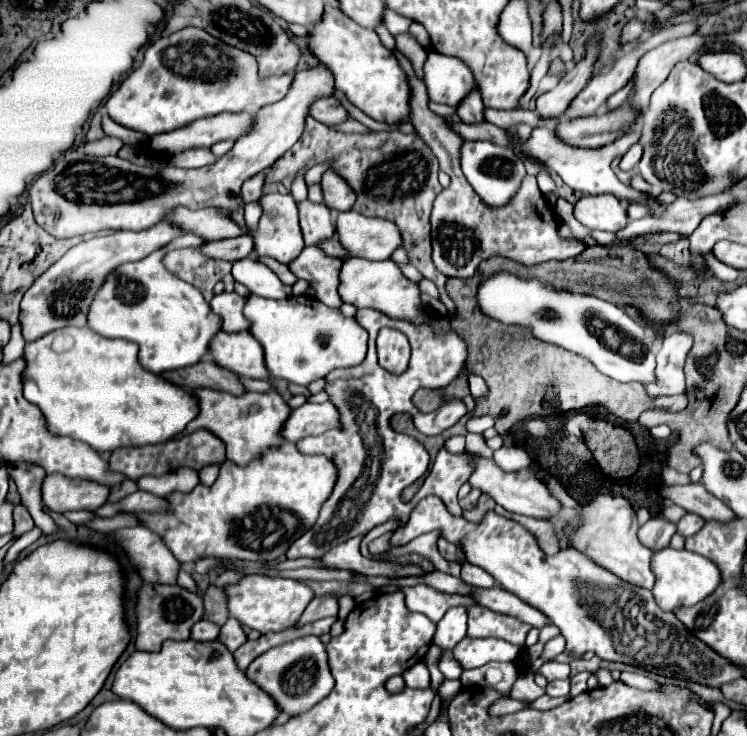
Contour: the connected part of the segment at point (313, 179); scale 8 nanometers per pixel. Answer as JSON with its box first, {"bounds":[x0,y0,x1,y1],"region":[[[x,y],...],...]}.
{"bounds":[305,164,330,185],"region":[[[316,164],[305,174],[305,182],[308,185],[316,184],[321,182],[323,173],[330,168],[329,164]]]}

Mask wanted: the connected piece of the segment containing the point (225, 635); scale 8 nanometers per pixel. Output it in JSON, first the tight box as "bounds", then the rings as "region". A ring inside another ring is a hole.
{"bounds":[218,618,246,652],"region":[[[230,618],[230,620],[222,626],[218,640],[220,640],[222,644],[226,644],[230,652],[234,652],[236,648],[240,648],[240,646],[246,642],[246,634],[244,634],[244,630],[242,630],[242,624],[240,624],[238,620],[232,620],[232,618]]]}

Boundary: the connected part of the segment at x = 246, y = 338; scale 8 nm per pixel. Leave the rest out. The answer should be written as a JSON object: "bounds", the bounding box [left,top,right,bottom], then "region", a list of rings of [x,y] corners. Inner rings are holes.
{"bounds":[210,330,270,378],"region":[[[248,330],[234,334],[218,332],[212,340],[210,354],[216,364],[244,378],[270,378],[268,368],[264,368],[264,350]]]}

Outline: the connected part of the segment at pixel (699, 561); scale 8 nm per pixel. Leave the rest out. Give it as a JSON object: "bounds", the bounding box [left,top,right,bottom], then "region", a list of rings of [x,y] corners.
{"bounds":[652,548,722,612],"region":[[[662,548],[654,554],[652,558],[652,570],[656,574],[656,586],[652,590],[656,604],[662,610],[674,612],[682,606],[692,606],[698,604],[700,600],[708,598],[720,584],[722,584],[722,574],[720,568],[710,562],[708,558],[688,552],[688,550],[674,550],[674,548]]]}

